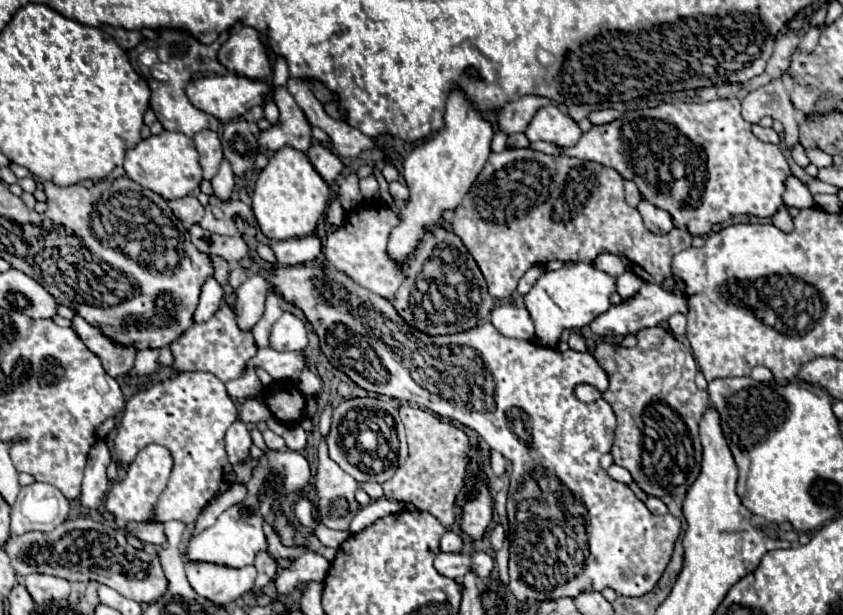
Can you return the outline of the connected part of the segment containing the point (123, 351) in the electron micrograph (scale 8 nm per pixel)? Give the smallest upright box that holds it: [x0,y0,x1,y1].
[70,315,136,377]

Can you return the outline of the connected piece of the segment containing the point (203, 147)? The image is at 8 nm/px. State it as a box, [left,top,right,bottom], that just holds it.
[194,131,223,179]

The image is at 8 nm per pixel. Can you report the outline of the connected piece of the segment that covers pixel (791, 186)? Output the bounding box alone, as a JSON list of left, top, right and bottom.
[782,175,814,209]

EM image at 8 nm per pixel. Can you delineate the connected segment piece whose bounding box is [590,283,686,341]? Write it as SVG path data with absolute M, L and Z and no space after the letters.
M644 283L640 287L640 293L636 293L634 297L630 297L628 301L622 301L620 305L612 305L606 313L598 315L592 323L590 323L590 329L604 337L604 339L614 339L618 341L620 337L626 337L630 333L638 333L640 329L646 329L646 327L654 327L654 325L664 325L668 321L668 317L672 313L686 313L686 299L684 297L676 297L668 291L664 291L660 285L656 283Z

